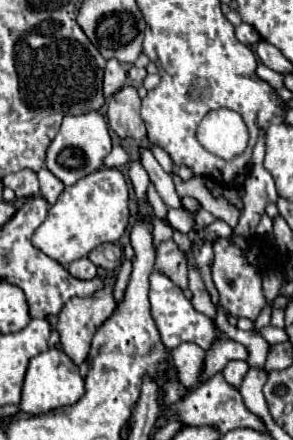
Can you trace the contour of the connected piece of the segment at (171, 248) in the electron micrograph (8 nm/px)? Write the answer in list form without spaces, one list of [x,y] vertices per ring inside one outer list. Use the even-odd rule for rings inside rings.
[[[166,240],[156,248],[156,266],[158,272],[166,274],[174,284],[178,284],[188,299],[192,298],[192,293],[188,290],[188,266],[186,266],[186,258],[180,252],[180,248],[176,246],[174,240]]]

